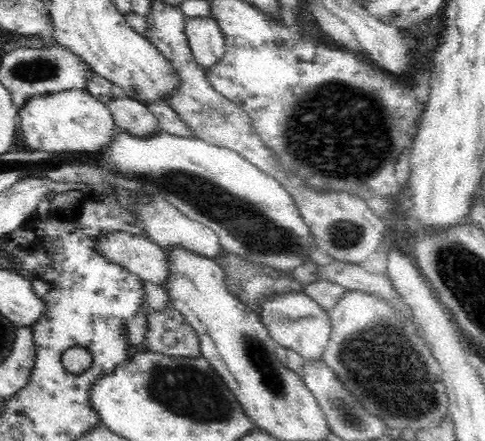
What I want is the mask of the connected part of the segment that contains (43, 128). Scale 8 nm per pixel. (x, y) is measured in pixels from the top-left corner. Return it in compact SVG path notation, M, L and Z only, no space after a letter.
M80 88L32 96L18 109L18 116L18 128L21 129L26 146L31 150L102 154L105 148L110 148L114 136L118 134L111 110L87 90Z

